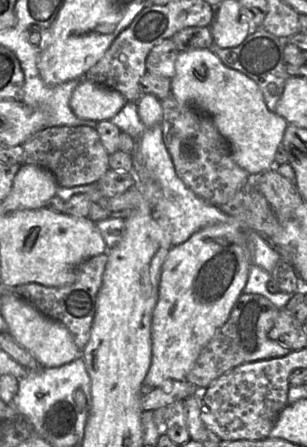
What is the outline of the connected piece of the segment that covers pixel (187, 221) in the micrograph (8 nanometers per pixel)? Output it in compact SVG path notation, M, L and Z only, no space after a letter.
M128 102L110 121L134 141L133 172L135 173L137 168L145 168L159 183L159 198L153 210L153 217L170 232L172 247L185 243L194 233L208 225L227 222L232 218L218 206L205 203L197 197L178 177L163 142L161 123L146 127L139 118L138 107L134 102Z

